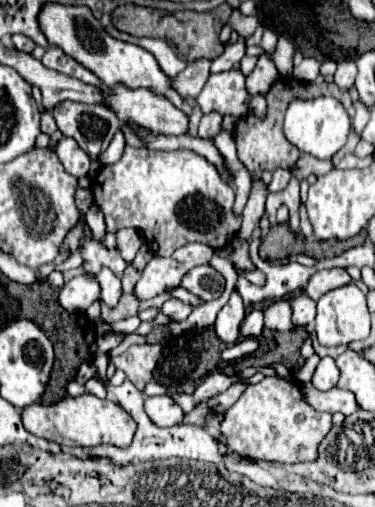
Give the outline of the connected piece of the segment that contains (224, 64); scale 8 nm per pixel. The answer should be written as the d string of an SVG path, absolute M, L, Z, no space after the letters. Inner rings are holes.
M239 36L237 42L229 44L225 48L225 52L213 60L211 72L225 72L225 70L231 70L235 64L239 64L239 60L245 56L245 48L247 48L245 40L247 40L245 36Z

